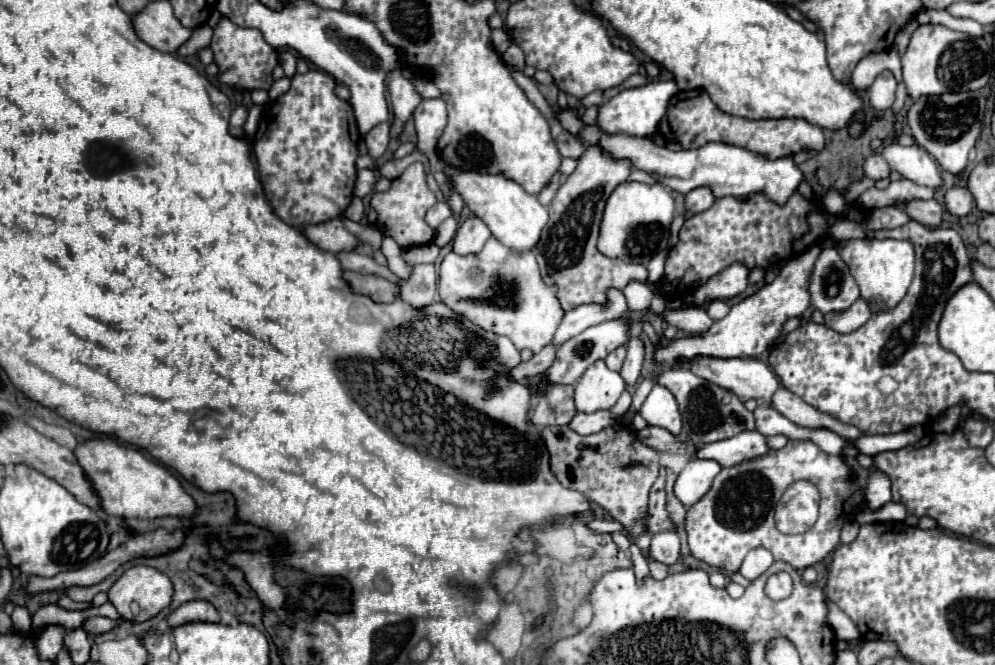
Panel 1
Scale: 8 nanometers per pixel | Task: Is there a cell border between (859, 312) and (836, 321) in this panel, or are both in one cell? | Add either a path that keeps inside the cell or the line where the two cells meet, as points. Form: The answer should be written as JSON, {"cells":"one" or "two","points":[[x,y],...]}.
{"cells":"one","points":[[847,321]]}

